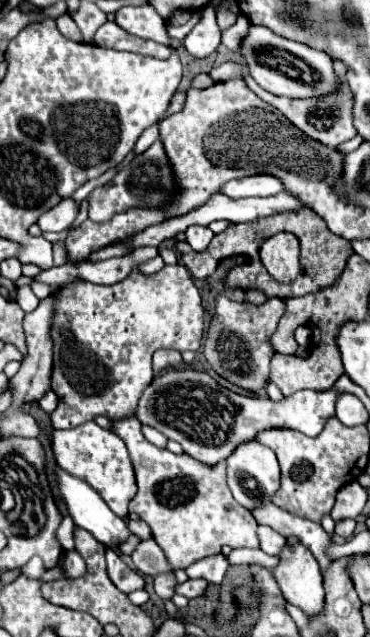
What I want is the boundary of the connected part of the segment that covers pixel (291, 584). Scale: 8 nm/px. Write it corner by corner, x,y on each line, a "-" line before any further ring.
287,544
279,556
281,562
277,564
273,574
285,600
301,608
307,616
319,616
325,610
325,588
323,588
323,574
319,570
317,560
313,560
313,554
307,548
301,548
301,544

